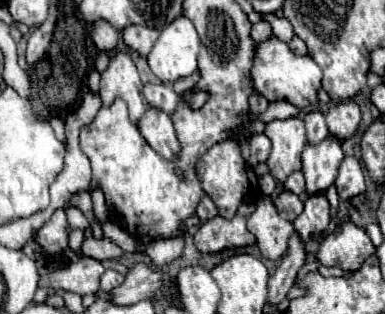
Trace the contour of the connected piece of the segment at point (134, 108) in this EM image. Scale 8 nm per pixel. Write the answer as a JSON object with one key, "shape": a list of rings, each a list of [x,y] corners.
{"shape":[[[116,50],[116,54],[110,58],[108,68],[102,72],[100,96],[106,106],[114,102],[114,98],[122,98],[128,104],[134,124],[138,124],[138,118],[142,118],[142,110],[146,110],[148,104],[144,104],[142,82],[128,50]]]}

